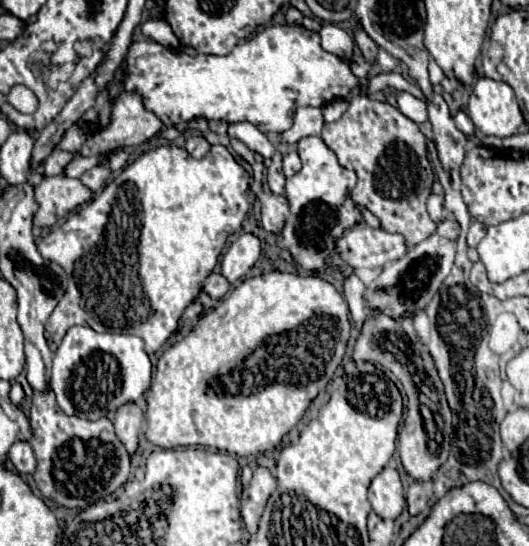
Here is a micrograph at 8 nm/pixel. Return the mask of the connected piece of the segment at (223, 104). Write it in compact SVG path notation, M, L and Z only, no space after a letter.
M271 25L261 29L255 37L239 43L229 55L187 55L175 53L155 41L135 41L127 55L127 79L111 87L111 97L121 89L137 91L143 103L153 111L165 127L187 123L197 117L223 119L227 123L249 121L263 133L283 133L291 129L293 115L299 107L323 107L335 99L347 99L357 87L359 79L353 75L349 63L333 53L327 53L319 43L319 33L307 31L303 25Z

